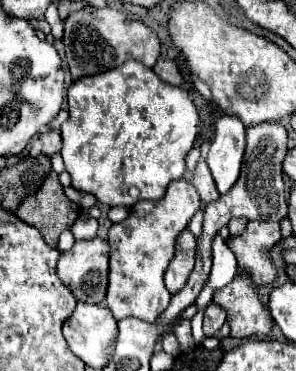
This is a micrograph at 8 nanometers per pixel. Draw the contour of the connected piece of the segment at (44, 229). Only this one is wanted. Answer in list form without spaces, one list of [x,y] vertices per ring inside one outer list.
[[[50,172],[48,178],[46,178],[46,182],[42,184],[42,188],[40,188],[34,196],[28,196],[28,198],[20,204],[20,210],[18,210],[18,218],[20,218],[22,222],[26,222],[26,224],[38,228],[38,230],[42,232],[46,244],[52,246],[52,248],[58,246],[60,234],[62,234],[64,230],[68,230],[68,228],[76,222],[78,214],[80,214],[80,208],[78,208],[74,202],[68,200],[68,196],[64,194],[64,188],[62,188],[62,184],[60,184],[56,172]]]

